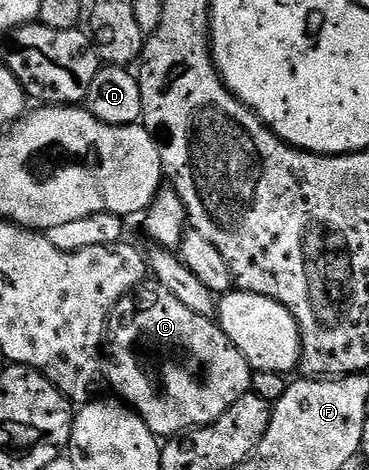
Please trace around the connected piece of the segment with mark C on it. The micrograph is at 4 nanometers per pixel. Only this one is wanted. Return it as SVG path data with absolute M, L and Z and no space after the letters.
M140 288L134 294L131 310L124 315L119 326L114 326L109 357L115 360L115 366L112 369L110 366L109 381L115 384L116 391L124 397L120 398L139 414L156 437L171 439L220 421L242 397L247 396L253 370L212 318L189 311L189 307L169 295L167 289L147 288Z

